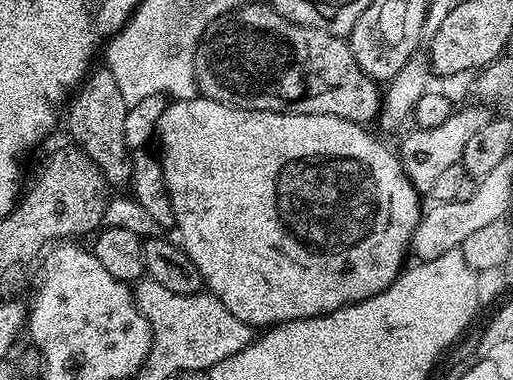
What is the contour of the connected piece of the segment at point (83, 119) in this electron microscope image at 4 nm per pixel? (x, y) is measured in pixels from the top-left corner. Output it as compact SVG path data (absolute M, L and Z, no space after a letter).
M106 67L92 70L80 87L72 94L65 111L65 123L73 137L72 142L82 148L93 160L108 184L126 186L132 175L132 150L125 141L125 117L128 104L121 94L110 70Z

